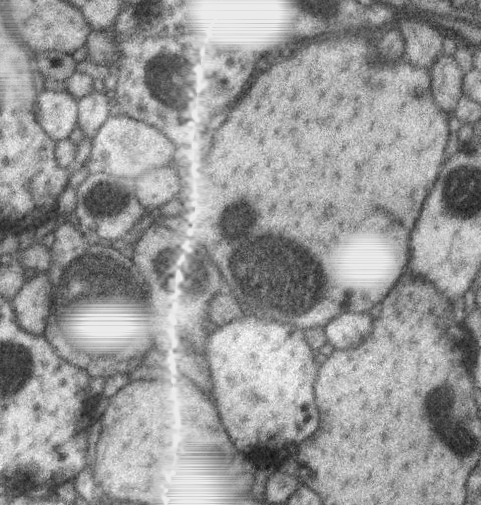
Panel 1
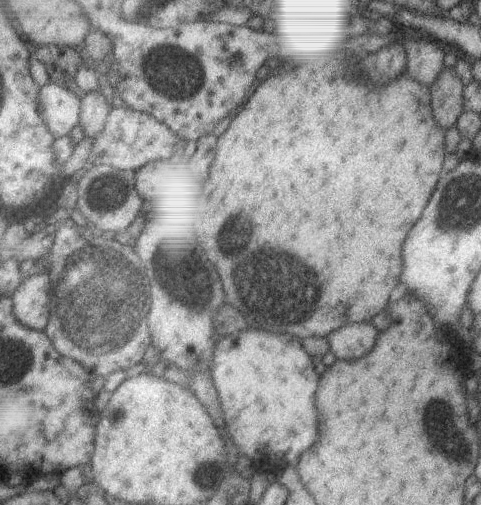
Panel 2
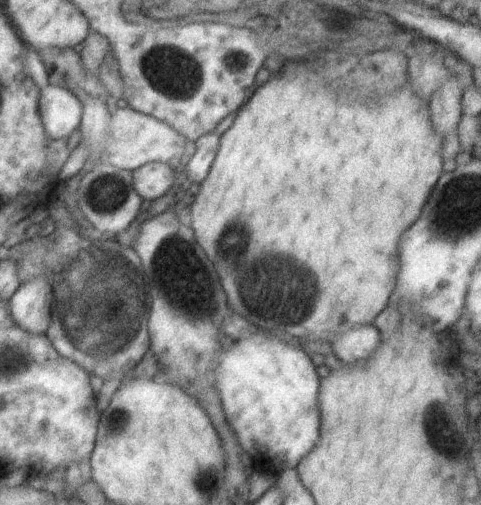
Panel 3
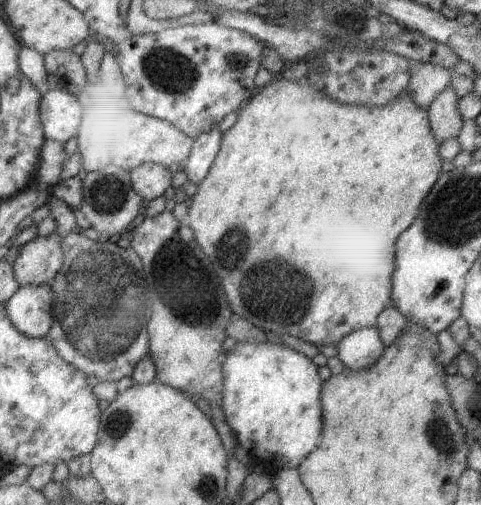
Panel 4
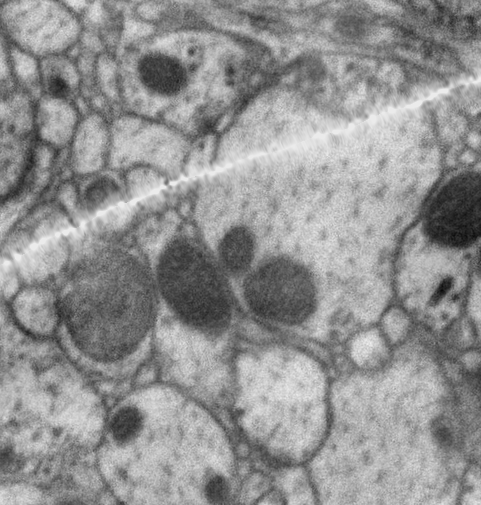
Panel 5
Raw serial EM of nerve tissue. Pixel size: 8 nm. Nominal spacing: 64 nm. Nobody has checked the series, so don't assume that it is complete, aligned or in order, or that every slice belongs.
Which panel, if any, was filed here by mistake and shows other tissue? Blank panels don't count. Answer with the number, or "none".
none

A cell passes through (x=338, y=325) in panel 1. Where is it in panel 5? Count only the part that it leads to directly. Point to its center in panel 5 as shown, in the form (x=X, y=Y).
(x=367, y=349)

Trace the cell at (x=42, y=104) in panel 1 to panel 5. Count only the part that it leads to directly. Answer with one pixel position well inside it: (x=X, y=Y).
(x=55, y=119)

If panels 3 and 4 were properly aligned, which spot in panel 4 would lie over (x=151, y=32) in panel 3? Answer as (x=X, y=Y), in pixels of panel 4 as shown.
(x=151, y=32)

